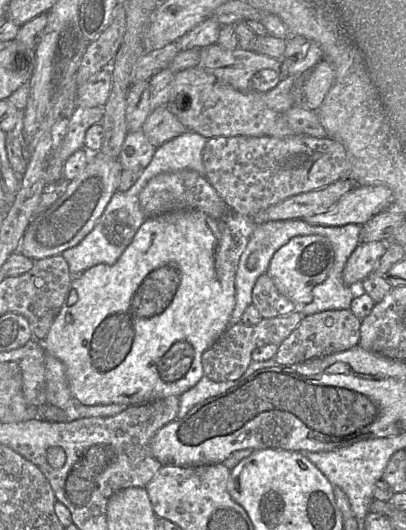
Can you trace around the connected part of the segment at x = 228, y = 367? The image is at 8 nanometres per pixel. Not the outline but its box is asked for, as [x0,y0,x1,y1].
[202,309,305,382]

